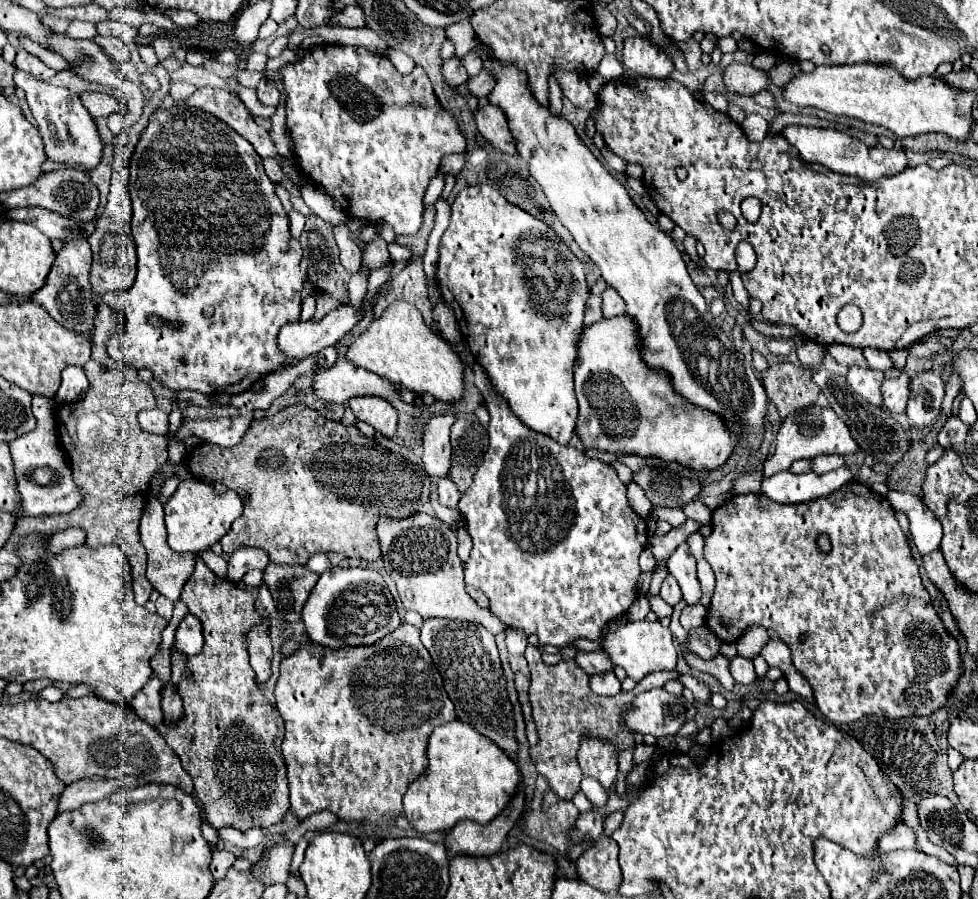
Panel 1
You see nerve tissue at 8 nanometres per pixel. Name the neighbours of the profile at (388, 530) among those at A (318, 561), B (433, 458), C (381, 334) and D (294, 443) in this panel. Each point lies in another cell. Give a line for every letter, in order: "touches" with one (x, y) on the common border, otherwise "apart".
A: apart
B: apart
C: apart
D: touches (392, 519)

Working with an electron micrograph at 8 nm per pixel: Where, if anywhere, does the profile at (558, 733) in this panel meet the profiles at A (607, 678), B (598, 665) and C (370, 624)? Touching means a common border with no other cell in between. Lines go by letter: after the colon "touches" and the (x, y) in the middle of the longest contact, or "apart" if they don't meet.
A: touches (599, 694)
B: touches (581, 667)
C: apart

